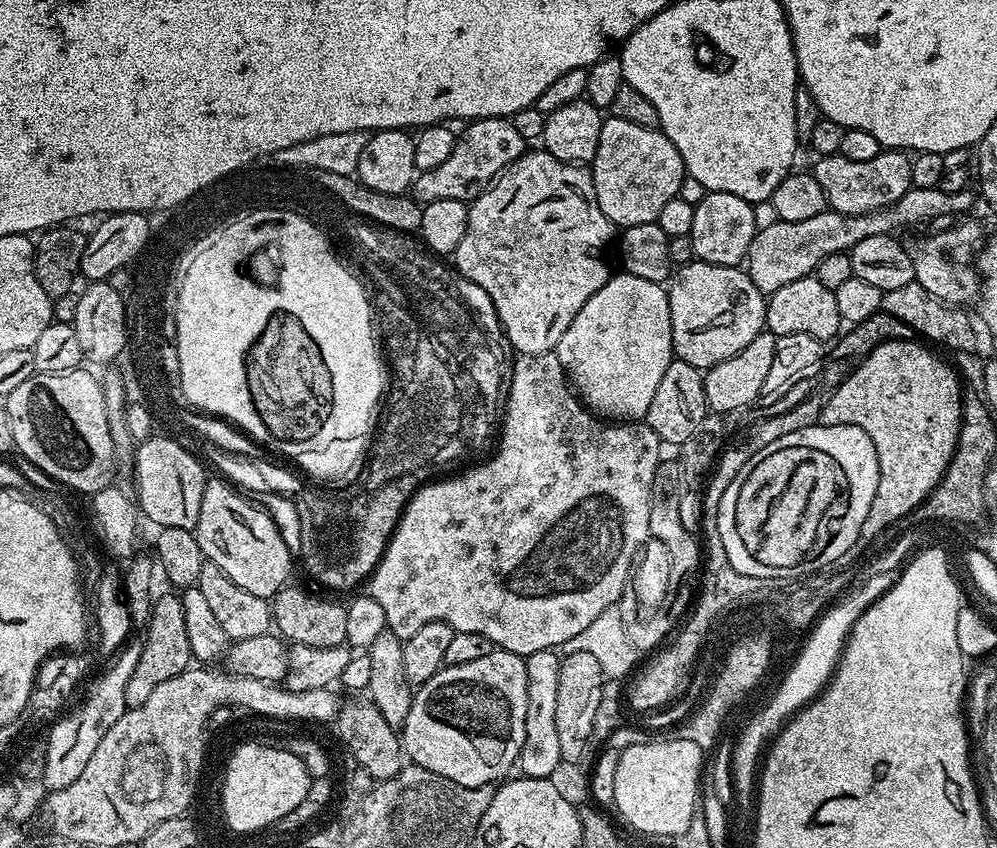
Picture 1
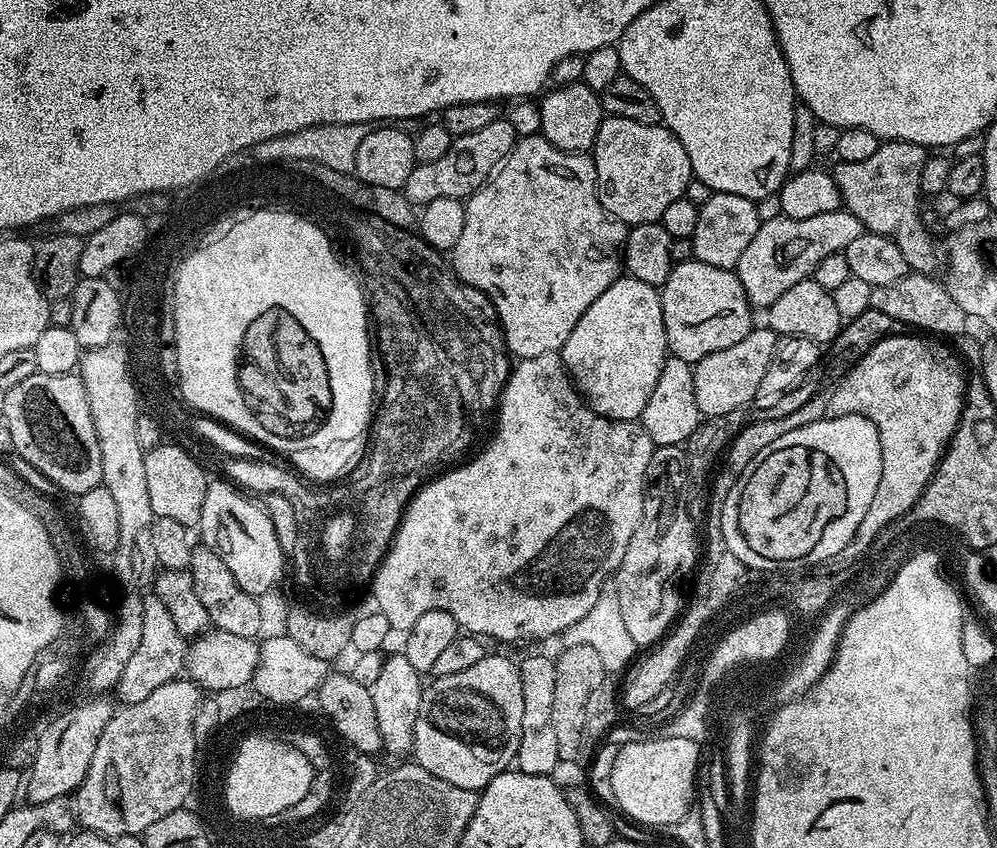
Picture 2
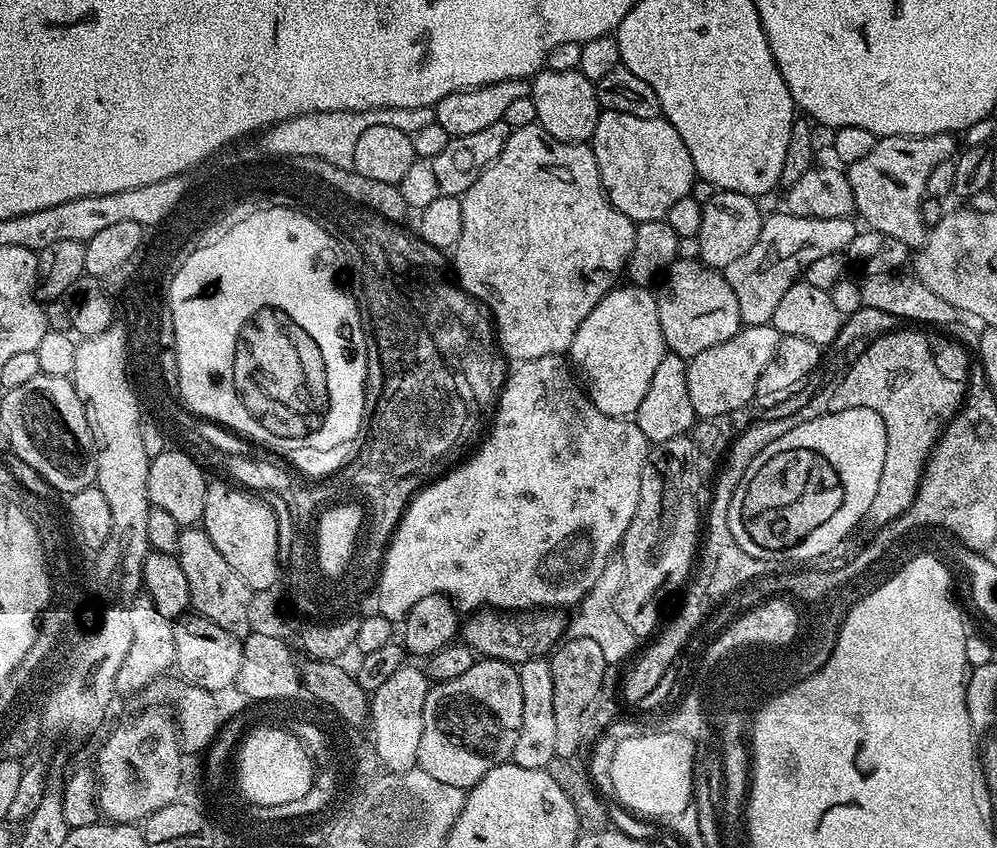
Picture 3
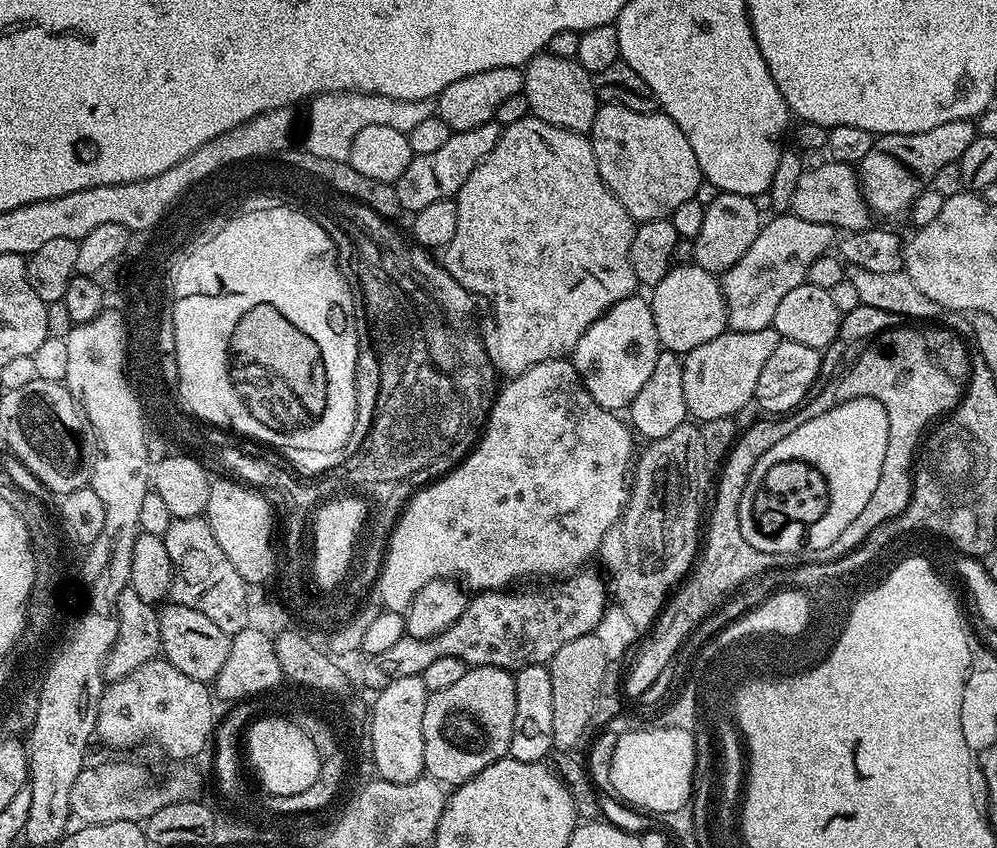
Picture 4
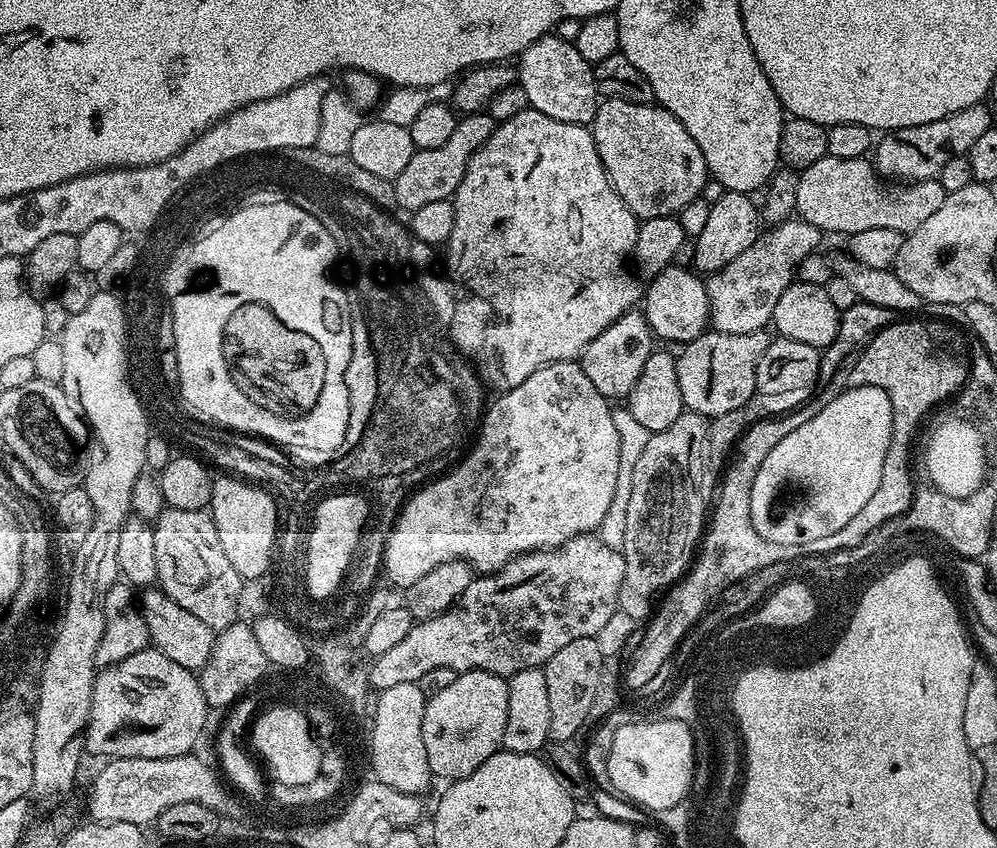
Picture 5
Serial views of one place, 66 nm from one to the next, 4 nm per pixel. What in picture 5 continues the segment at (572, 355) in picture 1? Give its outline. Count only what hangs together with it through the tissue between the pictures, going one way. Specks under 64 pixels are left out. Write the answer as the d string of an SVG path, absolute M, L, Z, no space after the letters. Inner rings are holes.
M633 310L622 314L594 342L584 347L584 351L578 357L581 370L590 378L594 390L602 394L609 401L616 402L619 398L627 398L634 382L638 382L638 374L642 374L642 368L646 366L646 360L654 350L654 337L650 326L646 322L643 311Z

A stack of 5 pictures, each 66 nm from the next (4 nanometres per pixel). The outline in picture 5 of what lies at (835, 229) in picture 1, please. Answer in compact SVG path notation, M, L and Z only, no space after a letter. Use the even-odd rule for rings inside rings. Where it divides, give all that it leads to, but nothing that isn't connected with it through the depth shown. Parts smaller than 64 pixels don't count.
M799 218L784 220L761 231L750 250L742 250L730 266L707 277L708 297L712 303L711 327L726 334L750 334L767 329L772 323L774 305L782 298L782 290L797 279L802 258L821 247L820 239L820 229Z

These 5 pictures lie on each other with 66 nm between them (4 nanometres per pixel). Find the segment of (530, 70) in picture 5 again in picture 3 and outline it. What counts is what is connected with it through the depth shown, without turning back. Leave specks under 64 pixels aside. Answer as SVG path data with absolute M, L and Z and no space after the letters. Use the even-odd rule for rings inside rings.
M556 68L553 72L541 70L531 77L531 97L536 111L536 123L541 124L554 138L571 144L591 141L594 126L602 111L596 97L596 85L579 70Z

